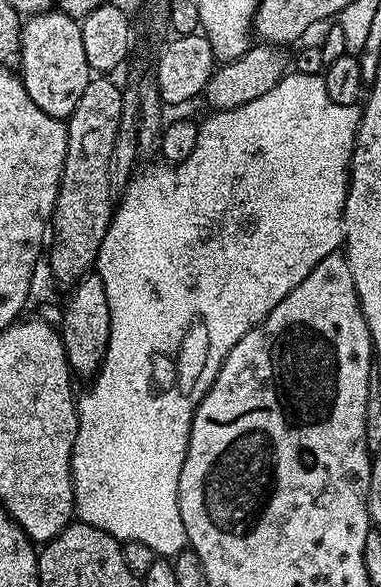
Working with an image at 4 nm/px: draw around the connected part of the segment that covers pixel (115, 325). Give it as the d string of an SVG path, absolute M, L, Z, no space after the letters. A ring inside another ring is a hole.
M287 73L277 82L277 87L271 89L271 93L263 93L263 97L255 97L255 101L235 109L213 111L210 119L198 126L195 149L187 161L161 167L142 166L129 180L116 204L113 220L109 222L103 237L103 245L99 245L95 264L95 274L103 281L103 289L107 289L111 333L101 368L91 379L93 388L89 395L77 399L77 432L71 473L75 515L80 522L95 529L110 530L111 512L105 508L105 487L109 487L109 471L113 471L113 467L117 467L113 475L125 475L125 479L129 479L129 475L149 475L149 471L169 475L169 467L173 467L173 479L179 479L177 467L183 469L195 409L211 389L227 353L239 345L248 331L258 327L267 313L271 313L271 309L275 309L275 305L279 305L279 301L283 301L283 297L287 297L287 293L291 293L291 289L295 289L295 285L299 285L299 281L303 281L303 277L307 277L307 273L311 273L311 269L315 269L323 257L334 254L342 246L345 194L349 192L349 162L361 124L361 112L360 106L339 105L331 101L321 75ZM109 451L137 451L137 455L129 455L129 463L113 463L113 459L109 459Z

